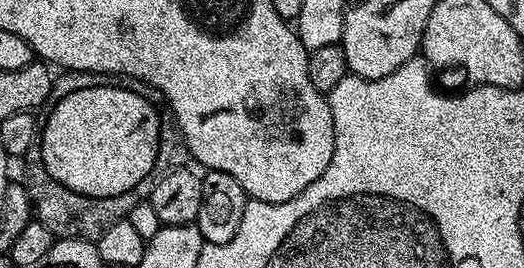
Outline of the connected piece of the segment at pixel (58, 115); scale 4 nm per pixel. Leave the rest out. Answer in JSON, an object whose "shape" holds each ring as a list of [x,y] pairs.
{"shape":[[[103,83],[88,87],[53,102],[46,125],[40,129],[42,165],[45,176],[56,179],[64,187],[89,197],[111,197],[132,191],[136,183],[147,180],[158,157],[158,113],[138,93],[130,89],[117,89]]]}

